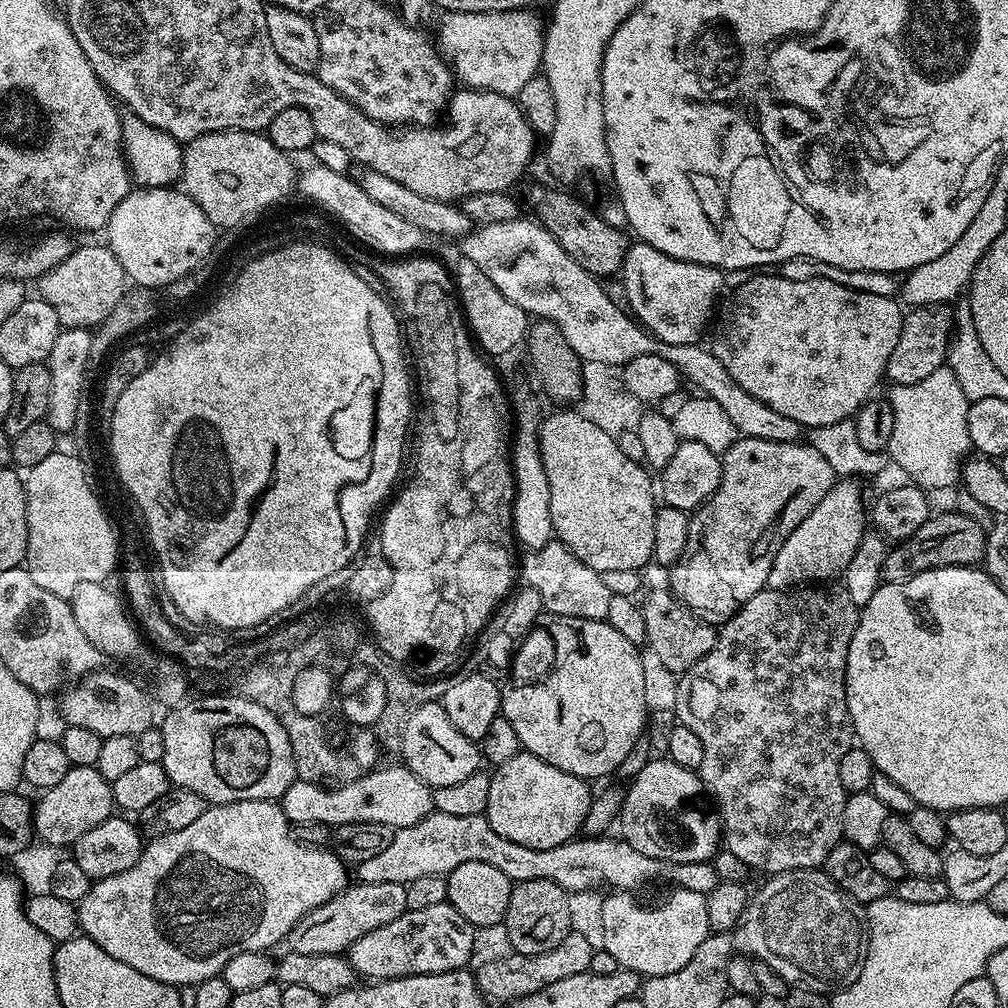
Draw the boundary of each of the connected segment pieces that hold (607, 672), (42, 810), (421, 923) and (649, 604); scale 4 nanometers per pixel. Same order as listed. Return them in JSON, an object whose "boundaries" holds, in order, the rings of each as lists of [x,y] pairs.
{"boundaries":[[[[544,612],[538,624],[539,627],[544,628],[553,636],[553,640],[556,643],[556,657],[551,671],[533,683],[512,682],[509,688],[507,686],[501,687],[500,715],[506,718],[506,722],[510,722],[510,726],[514,726],[521,749],[532,756],[542,758],[542,762],[550,762],[550,766],[558,766],[558,770],[566,770],[566,774],[580,776],[589,782],[595,782],[599,776],[612,776],[626,754],[630,754],[630,750],[634,747],[634,742],[637,742],[638,738],[645,735],[646,732],[650,703],[648,704],[648,692],[644,689],[644,664],[640,661],[641,649],[632,644],[630,638],[622,638],[622,634],[618,634],[618,630],[614,630],[614,626],[610,626],[607,620],[566,618],[565,616],[556,616],[552,612]]],[[[95,767],[69,768],[66,778],[62,778],[62,782],[58,782],[58,786],[43,789],[39,796],[40,801],[38,799],[35,801],[32,814],[34,836],[37,841],[45,840],[46,843],[53,844],[56,848],[67,849],[78,838],[82,838],[82,834],[86,834],[86,830],[94,830],[94,826],[106,822],[114,812],[111,783],[106,778],[102,778],[102,774],[98,774]]],[[[445,902],[438,906],[426,906],[426,910],[404,912],[394,918],[394,922],[378,930],[370,930],[370,934],[358,938],[358,942],[348,948],[346,959],[357,977],[372,982],[397,980],[399,976],[442,974],[469,967],[468,959],[476,948],[476,936],[477,929]]],[[[667,587],[654,589],[642,600],[642,607],[646,618],[646,648],[656,655],[657,662],[666,671],[683,674],[703,656],[710,654],[710,650],[714,650],[717,629],[695,616]]]]}

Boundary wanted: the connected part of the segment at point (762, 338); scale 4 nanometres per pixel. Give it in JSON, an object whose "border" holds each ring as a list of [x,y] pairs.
{"border":[[[755,274],[748,282],[731,289],[728,301],[723,301],[718,312],[716,324],[716,337],[710,343],[710,349],[726,368],[726,371],[734,382],[750,395],[753,395],[758,402],[765,403],[771,410],[784,414],[786,418],[792,419],[805,429],[820,428],[827,430],[834,422],[855,417],[856,412],[873,395],[872,392],[880,384],[880,379],[885,379],[890,354],[894,354],[894,346],[898,346],[898,334],[904,325],[905,313],[900,312],[901,305],[895,304],[892,296],[879,296],[878,294],[866,294],[858,290],[850,290],[846,286],[838,286],[838,282],[829,280],[811,280],[810,282],[790,282],[790,278],[782,278],[778,274]]]}

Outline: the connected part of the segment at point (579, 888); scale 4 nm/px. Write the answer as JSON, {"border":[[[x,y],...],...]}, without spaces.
{"border":[[[434,810],[422,818],[422,822],[414,822],[414,826],[395,829],[390,846],[375,858],[355,865],[354,876],[361,884],[398,882],[405,885],[414,882],[414,878],[422,878],[422,874],[448,877],[455,868],[462,866],[462,862],[487,862],[514,882],[549,880],[569,893],[600,890],[603,884],[609,884],[612,890],[636,890],[632,888],[640,888],[651,880],[669,880],[669,885],[707,896],[714,886],[720,884],[718,874],[707,860],[675,864],[650,858],[650,854],[634,850],[630,842],[613,836],[573,838],[550,850],[534,850],[530,846],[518,846],[518,842],[510,842],[510,838],[502,838],[502,834],[488,824],[487,815],[462,818]]]}

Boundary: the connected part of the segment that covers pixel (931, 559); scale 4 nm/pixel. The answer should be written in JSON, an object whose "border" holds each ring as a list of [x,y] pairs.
{"border":[[[949,510],[929,515],[928,521],[906,541],[896,542],[889,547],[886,562],[882,568],[884,580],[889,584],[897,584],[909,580],[914,574],[934,570],[935,568],[966,568],[976,566],[983,561],[984,547],[988,537],[985,525],[972,517]]]}

